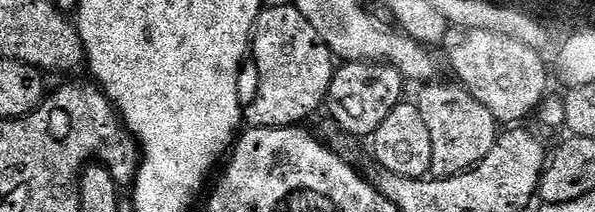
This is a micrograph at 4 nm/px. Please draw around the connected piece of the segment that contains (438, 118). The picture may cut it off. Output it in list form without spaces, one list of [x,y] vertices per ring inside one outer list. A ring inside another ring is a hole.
[[[426,82],[416,97],[420,110],[420,118],[424,118],[424,127],[432,137],[432,166],[431,173],[435,177],[455,176],[475,168],[479,162],[492,150],[500,135],[500,125],[496,118],[468,90],[457,82],[438,84]]]

